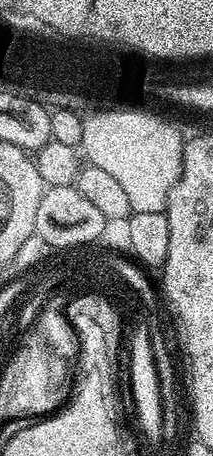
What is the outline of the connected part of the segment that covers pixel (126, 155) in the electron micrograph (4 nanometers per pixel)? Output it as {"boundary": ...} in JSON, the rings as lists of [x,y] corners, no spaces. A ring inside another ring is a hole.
{"boundary":[[[95,110],[91,111],[82,121],[84,138],[80,148],[85,159],[91,164],[100,166],[100,170],[112,174],[112,178],[116,178],[116,183],[122,187],[124,194],[128,194],[131,209],[136,212],[163,211],[168,194],[182,173],[184,136],[178,133],[176,125],[169,124],[168,121],[161,120],[156,115],[158,114],[153,111],[141,110]]]}

